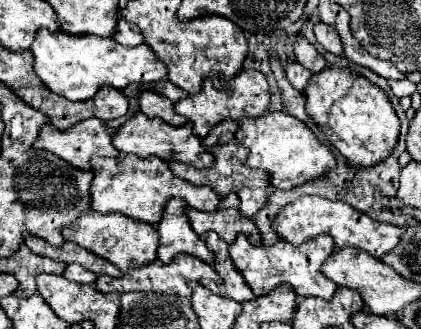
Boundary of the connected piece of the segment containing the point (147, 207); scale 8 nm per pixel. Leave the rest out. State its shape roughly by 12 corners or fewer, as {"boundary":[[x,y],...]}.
{"boundary":[[92,158],[92,208],[156,224],[172,196],[216,210],[162,158]]}

